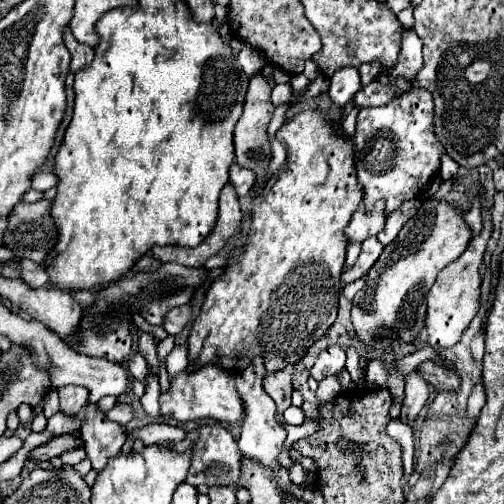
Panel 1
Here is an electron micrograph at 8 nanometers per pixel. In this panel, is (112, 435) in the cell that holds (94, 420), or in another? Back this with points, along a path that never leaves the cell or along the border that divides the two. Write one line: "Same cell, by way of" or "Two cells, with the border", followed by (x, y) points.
Same cell, by way of (106, 430)

